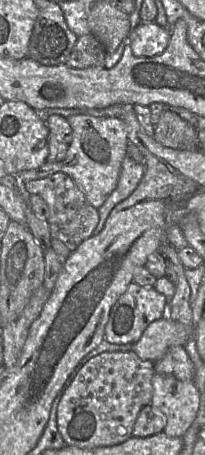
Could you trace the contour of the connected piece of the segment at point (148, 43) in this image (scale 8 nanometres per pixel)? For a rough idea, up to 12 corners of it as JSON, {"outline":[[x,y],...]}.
{"outline":[[141,22],[129,34],[136,57],[165,51],[170,32]]}

